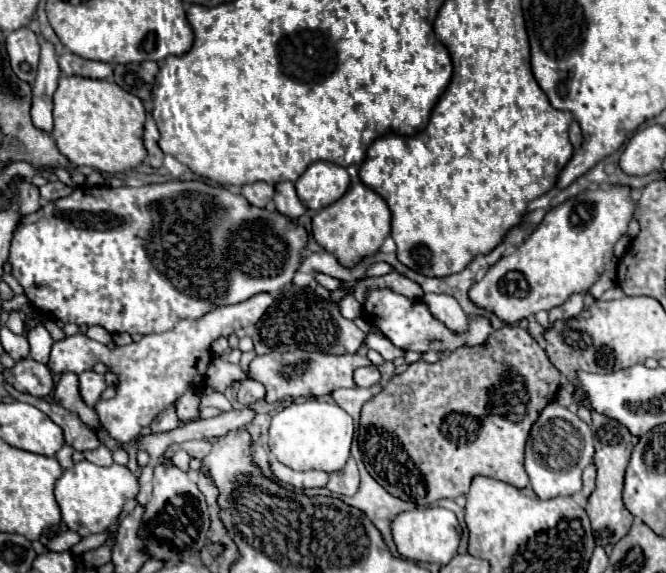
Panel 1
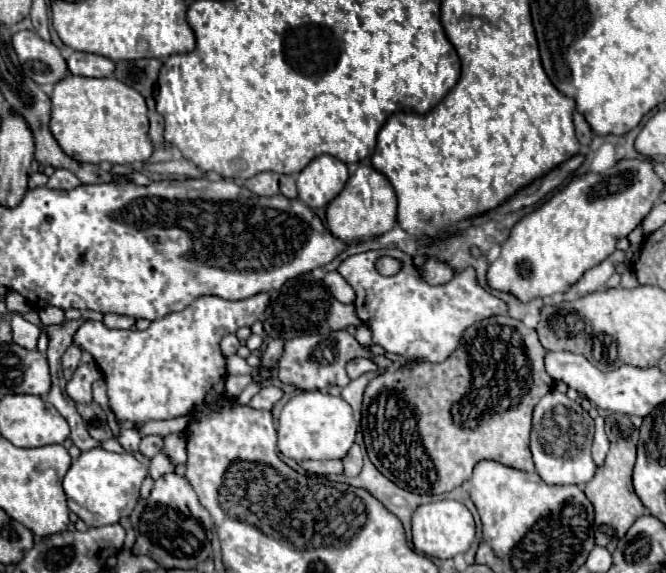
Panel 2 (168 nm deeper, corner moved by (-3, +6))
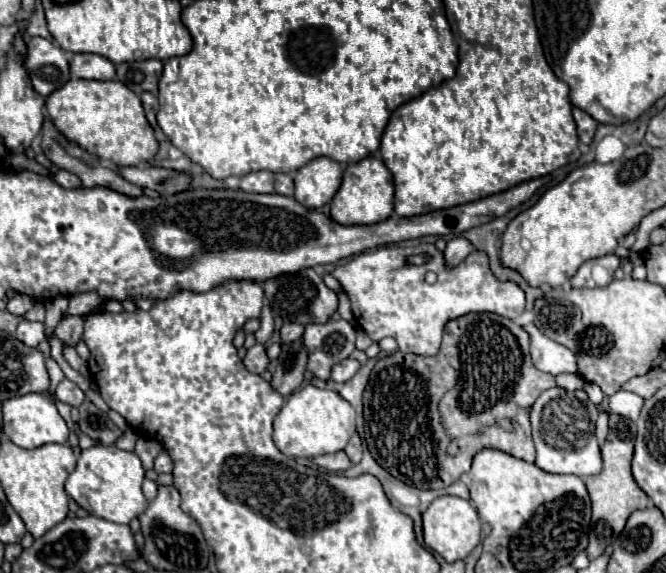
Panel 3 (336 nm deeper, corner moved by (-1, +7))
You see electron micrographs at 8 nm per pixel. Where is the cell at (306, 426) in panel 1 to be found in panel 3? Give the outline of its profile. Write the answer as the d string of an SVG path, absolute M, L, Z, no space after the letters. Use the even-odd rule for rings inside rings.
M303 386L295 390L285 406L273 420L273 442L291 458L315 458L321 454L339 452L347 446L355 434L355 410L333 390L321 390L317 386Z

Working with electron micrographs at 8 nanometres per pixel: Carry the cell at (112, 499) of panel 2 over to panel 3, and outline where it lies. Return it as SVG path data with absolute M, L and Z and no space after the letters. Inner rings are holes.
M91 446L81 452L77 460L77 468L69 474L65 482L67 494L89 514L103 516L105 520L129 524L133 518L141 516L147 510L147 500L141 492L141 482L145 478L145 470L141 460L133 452L119 450L115 446Z

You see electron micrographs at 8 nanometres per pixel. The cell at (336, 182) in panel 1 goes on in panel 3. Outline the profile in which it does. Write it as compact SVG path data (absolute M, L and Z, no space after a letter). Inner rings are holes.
M315 158L295 174L295 200L305 208L321 208L339 190L343 168L331 158Z

